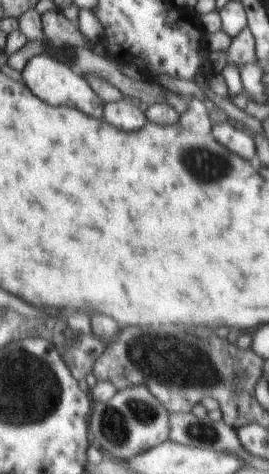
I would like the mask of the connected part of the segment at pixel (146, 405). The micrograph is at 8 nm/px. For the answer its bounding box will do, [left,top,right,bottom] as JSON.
[90,384,170,458]

